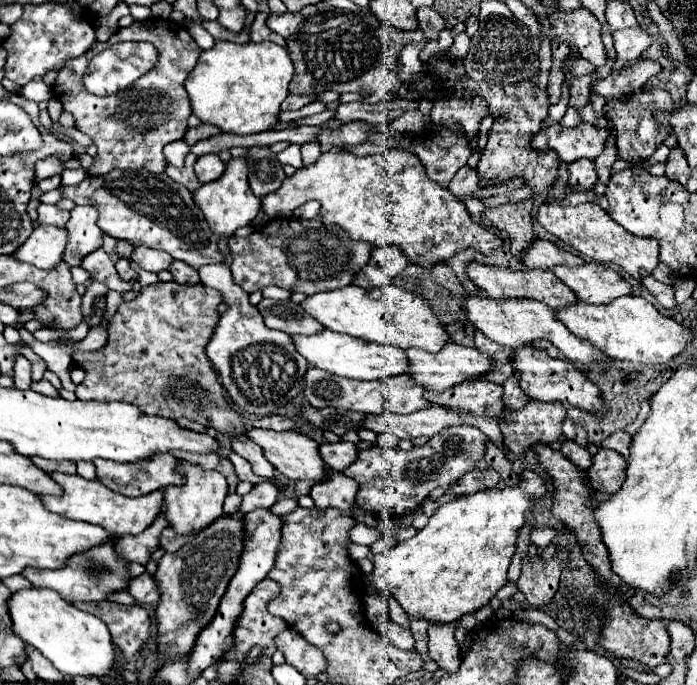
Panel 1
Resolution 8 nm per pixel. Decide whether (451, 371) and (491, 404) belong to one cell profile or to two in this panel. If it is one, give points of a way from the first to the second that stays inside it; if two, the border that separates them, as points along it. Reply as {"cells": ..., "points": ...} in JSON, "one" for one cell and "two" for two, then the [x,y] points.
{"cells":"two","points":[[426,390],[444,392],[445,390],[448,390],[449,388],[454,388],[456,385],[462,384],[466,381],[475,381],[483,379]]}

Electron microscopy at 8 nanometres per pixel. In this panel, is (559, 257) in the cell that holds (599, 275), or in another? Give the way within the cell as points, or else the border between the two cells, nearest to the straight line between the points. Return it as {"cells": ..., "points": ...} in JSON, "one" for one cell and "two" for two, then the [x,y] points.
{"cells":"two","points":[[552,270],[557,266],[577,267],[582,266],[586,263]]}

